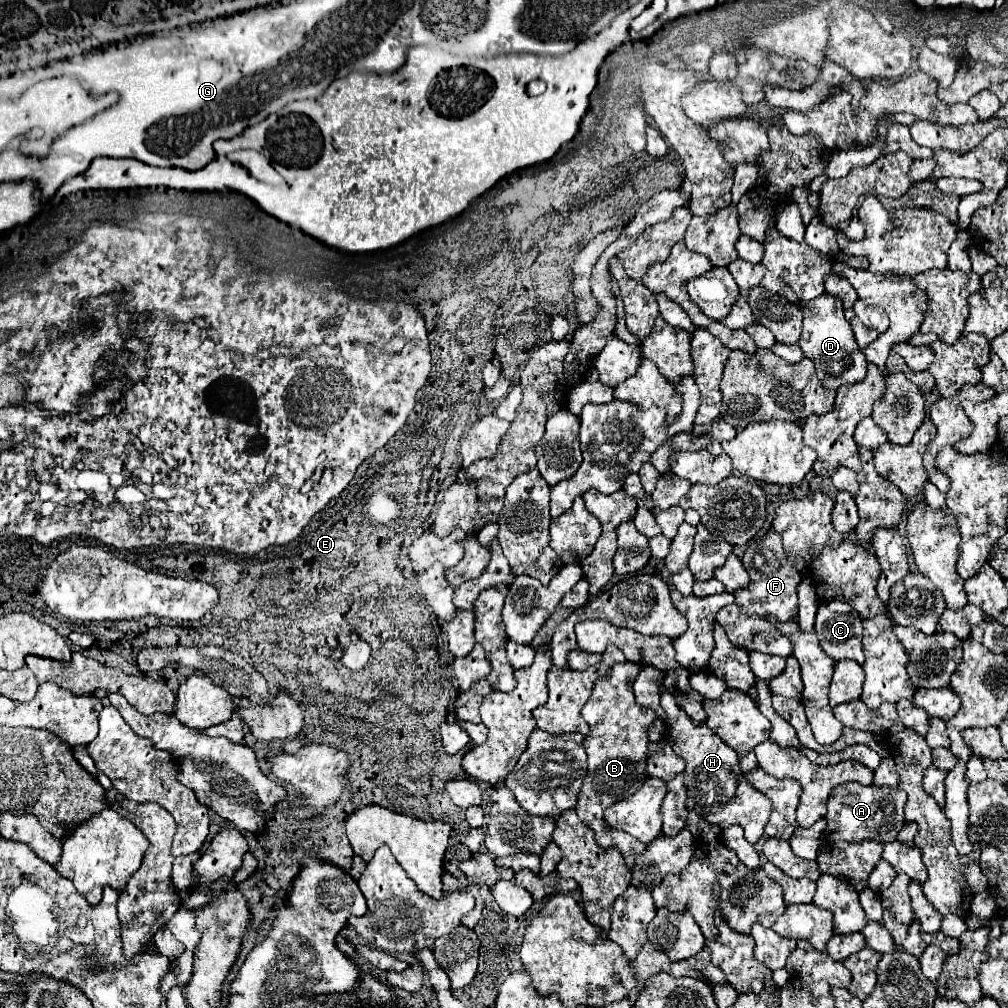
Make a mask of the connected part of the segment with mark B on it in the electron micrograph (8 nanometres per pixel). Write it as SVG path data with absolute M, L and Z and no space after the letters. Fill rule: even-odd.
M631 662L615 664L607 678L603 676L597 680L597 684L591 692L591 698L581 708L581 716L591 726L591 732L585 738L589 770L583 780L583 788L579 792L579 800L575 806L577 816L589 828L595 830L597 844L603 848L617 846L625 856L627 868L631 868L635 862L635 856L643 852L639 842L626 832L619 831L616 834L617 838L601 838L601 834L605 830L609 830L603 820L605 808L609 808L611 804L621 802L625 798L631 798L647 780L647 744L649 744L647 728L651 726L651 722L657 716L653 716L653 710L645 710L645 708L637 706L637 702L635 702L631 686L633 686L633 680L637 678L639 670L641 670L641 666L631 664Z

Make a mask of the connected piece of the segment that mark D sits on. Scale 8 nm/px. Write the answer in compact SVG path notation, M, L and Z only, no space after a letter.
M821 294L803 308L803 318L805 320L799 346L803 354L815 362L815 372L821 380L821 386L827 390L837 390L841 386L861 382L867 372L867 360L853 340L853 330L843 316L841 300L829 294Z

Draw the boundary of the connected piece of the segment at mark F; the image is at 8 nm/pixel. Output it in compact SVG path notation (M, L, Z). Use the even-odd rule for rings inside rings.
M769 530L763 538L749 544L741 562L751 574L751 582L745 590L737 592L735 604L729 604L717 612L717 622L725 628L727 638L733 640L733 644L737 644L739 648L747 652L761 650L787 658L793 652L791 642L777 632L775 622L763 622L761 616L769 616L775 620L793 620L797 616L797 586L801 584L803 576L797 568L793 568L793 564L789 564L781 546L781 536L775 530ZM755 556L765 556L765 564L761 566L761 570L757 570Z

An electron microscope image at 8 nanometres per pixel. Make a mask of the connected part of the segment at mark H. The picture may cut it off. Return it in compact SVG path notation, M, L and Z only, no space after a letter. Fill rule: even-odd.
M661 692L661 708L665 710L665 726L667 734L665 740L671 744L671 748L687 762L685 768L685 788L687 788L687 808L695 810L697 814L705 816L711 824L721 824L721 828L727 828L731 824L739 824L745 830L745 838L755 844L763 828L769 820L771 812L771 800L757 792L743 776L743 770L739 768L737 754L703 722L695 724L693 718L687 716L687 712L677 704L671 692Z

